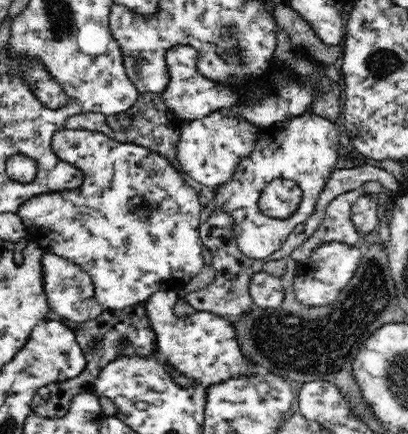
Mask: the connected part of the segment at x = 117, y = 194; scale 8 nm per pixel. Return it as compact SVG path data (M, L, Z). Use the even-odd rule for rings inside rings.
M63 128L51 140L54 154L64 163L84 173L84 180L75 192L44 193L25 200L16 212L27 228L29 241L46 253L67 258L80 266L93 280L95 298L105 309L124 309L158 291L176 292L200 273L203 261L203 243L199 234L205 209L200 205L194 183L189 181L161 154L145 146L118 142L112 136L96 130ZM154 153L158 174L150 176L142 168L142 158Z

